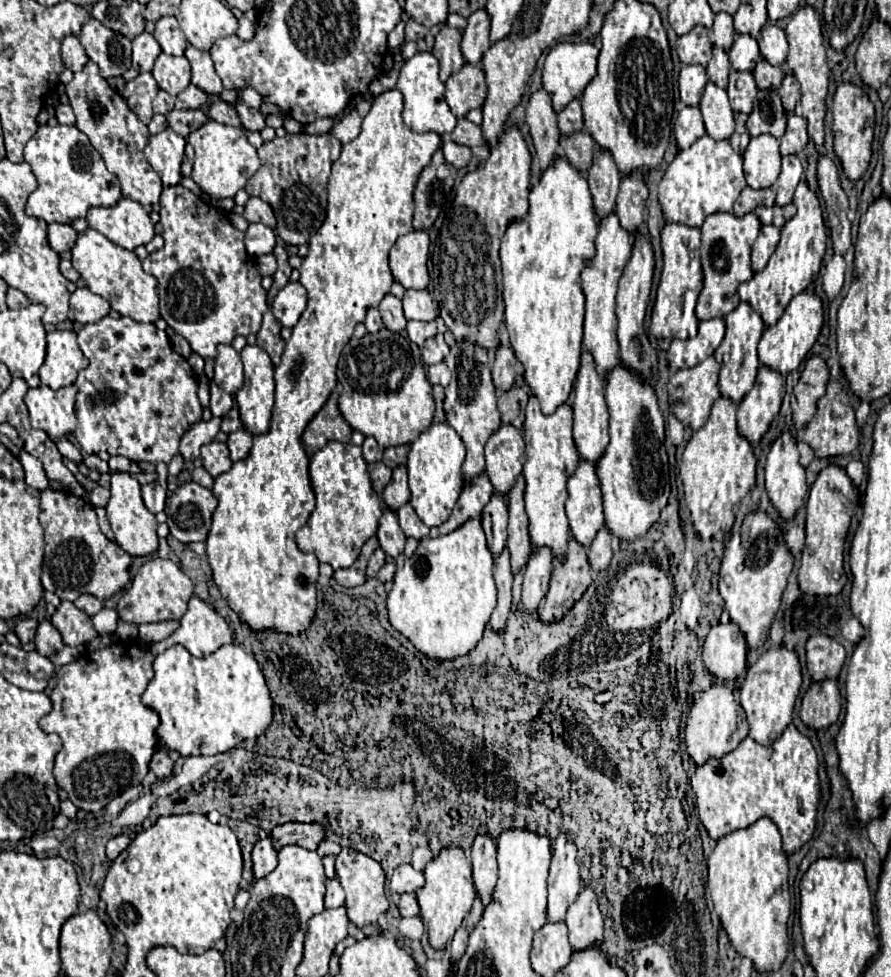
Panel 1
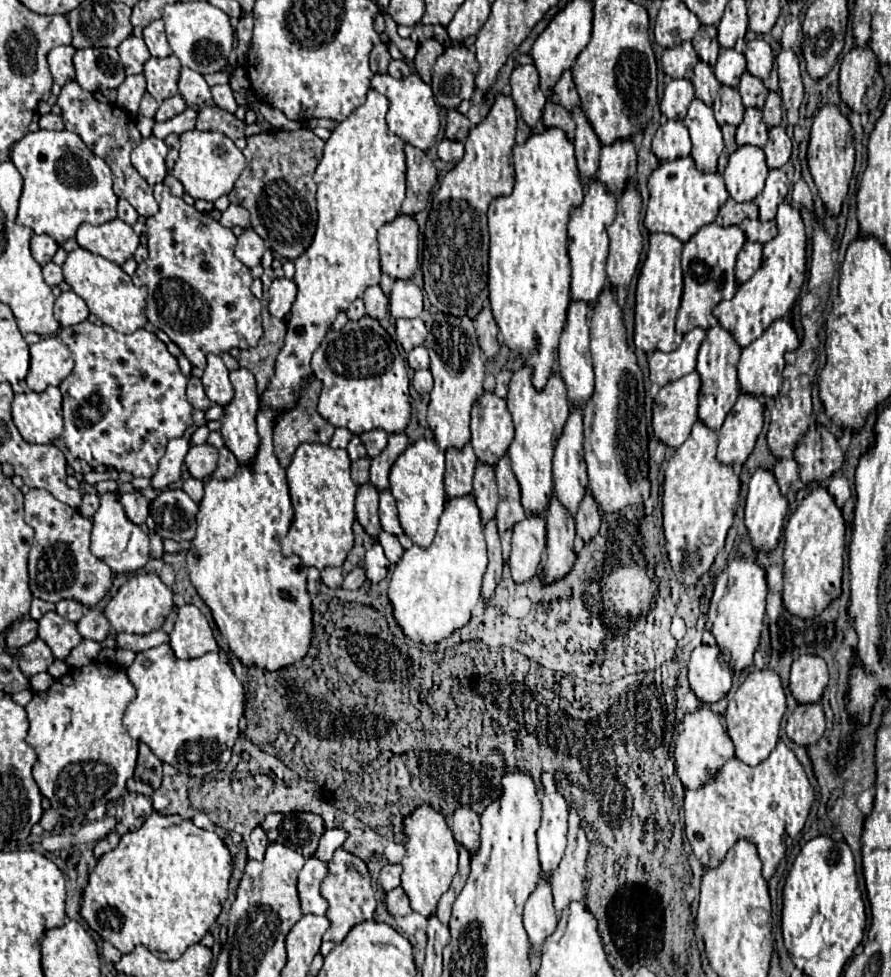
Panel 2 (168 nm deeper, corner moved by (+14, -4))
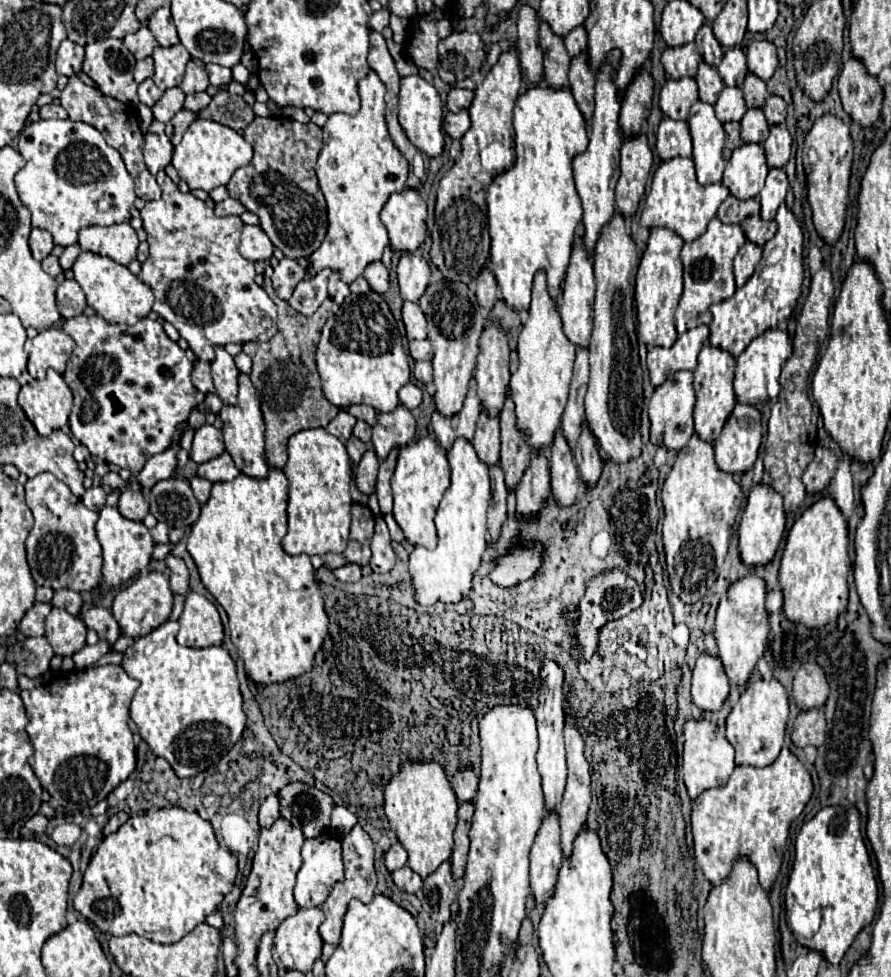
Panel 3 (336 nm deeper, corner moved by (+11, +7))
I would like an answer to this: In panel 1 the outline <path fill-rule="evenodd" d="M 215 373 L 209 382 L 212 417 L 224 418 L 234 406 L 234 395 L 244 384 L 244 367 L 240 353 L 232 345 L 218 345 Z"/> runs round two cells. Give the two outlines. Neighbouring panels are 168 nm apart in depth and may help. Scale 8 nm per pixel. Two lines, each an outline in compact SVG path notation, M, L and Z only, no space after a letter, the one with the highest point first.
M218 345L214 366L212 382L223 389L224 393L236 395L244 384L244 367L240 353L237 353L232 345Z
M209 382L210 410L212 417L224 418L234 406L234 396L224 393L215 382Z

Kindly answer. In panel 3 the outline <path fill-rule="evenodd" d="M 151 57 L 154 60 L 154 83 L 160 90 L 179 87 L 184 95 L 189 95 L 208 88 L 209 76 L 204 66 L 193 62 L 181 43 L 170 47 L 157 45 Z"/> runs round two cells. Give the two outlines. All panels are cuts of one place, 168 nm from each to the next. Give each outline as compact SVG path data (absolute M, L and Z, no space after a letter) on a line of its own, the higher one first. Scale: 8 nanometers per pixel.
M178 43L170 47L157 45L151 55L154 60L154 83L160 90L179 87L184 78L185 68L191 56L188 50Z
M192 60L188 61L185 68L184 78L180 83L180 90L184 95L204 92L209 86L209 76L204 66L196 64Z

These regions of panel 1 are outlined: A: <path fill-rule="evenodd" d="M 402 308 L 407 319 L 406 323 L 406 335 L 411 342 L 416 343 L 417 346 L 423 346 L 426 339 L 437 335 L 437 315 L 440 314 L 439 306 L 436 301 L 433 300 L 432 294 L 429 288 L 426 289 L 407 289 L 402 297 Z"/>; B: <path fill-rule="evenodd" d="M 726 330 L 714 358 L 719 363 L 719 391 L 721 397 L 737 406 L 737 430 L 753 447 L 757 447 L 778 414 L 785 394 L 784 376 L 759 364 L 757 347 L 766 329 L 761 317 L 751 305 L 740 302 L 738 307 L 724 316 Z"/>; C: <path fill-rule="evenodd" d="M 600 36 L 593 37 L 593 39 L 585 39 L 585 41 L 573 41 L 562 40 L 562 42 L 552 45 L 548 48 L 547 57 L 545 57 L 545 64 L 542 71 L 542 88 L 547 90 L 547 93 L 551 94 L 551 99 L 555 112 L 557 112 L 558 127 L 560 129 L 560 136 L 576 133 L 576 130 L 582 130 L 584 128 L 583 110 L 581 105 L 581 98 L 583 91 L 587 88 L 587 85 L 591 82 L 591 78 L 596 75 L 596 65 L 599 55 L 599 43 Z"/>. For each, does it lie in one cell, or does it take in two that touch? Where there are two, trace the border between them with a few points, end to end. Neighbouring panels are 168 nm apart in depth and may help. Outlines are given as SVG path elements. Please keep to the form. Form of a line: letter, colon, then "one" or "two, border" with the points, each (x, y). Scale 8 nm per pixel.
A: two, border (407, 320), (421, 320), (434, 320)
B: two, border (760, 366), (757, 369), (754, 383), (742, 397), (738, 406)
C: two, border (580, 99), (573, 97), (557, 112)

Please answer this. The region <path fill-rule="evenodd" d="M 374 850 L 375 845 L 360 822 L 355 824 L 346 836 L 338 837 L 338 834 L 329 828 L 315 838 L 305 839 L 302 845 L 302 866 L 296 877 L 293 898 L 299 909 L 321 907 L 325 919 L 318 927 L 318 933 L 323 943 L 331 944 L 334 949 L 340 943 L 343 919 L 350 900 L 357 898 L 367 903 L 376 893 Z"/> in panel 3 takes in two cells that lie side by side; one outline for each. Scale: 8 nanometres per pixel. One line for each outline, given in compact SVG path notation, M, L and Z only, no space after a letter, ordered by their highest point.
M357 823L353 826L352 830L341 837L343 863L345 868L345 880L337 882L333 886L332 893L329 894L325 902L321 906L322 912L324 912L324 922L318 927L318 933L322 937L322 941L325 944L331 944L334 949L340 943L341 931L343 928L343 919L346 915L346 909L350 900L357 898L361 902L370 902L376 893L377 888L377 873L374 868L375 862L375 845L370 839L370 836L362 828L361 823Z
M324 830L315 838L305 839L301 850L302 866L298 870L293 891L293 898L299 909L321 907L332 893L333 886L337 882L345 880L345 868L343 863L341 837L331 830Z

